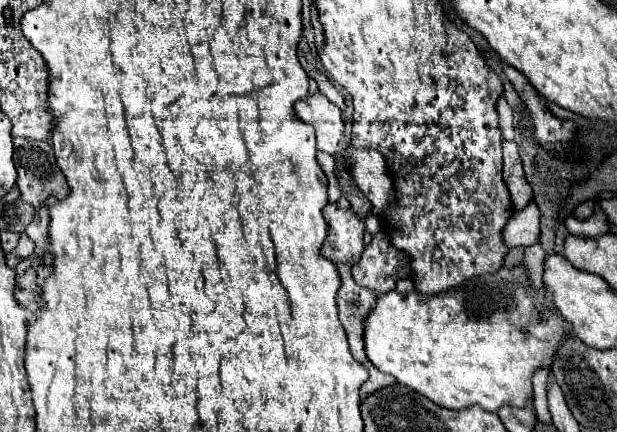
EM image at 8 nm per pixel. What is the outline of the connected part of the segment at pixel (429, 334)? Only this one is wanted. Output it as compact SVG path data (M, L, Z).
M522 265L514 269L502 267L496 273L474 277L462 287L436 295L422 295L416 289L406 295L388 291L376 299L376 307L364 319L364 349L372 365L426 399L436 401L436 405L456 411L470 405L478 405L484 411L498 411L502 405L530 405L530 377L540 365L552 363L556 345L564 335L570 335L570 329L556 311L550 311L546 321L540 319L538 295L530 287Z

